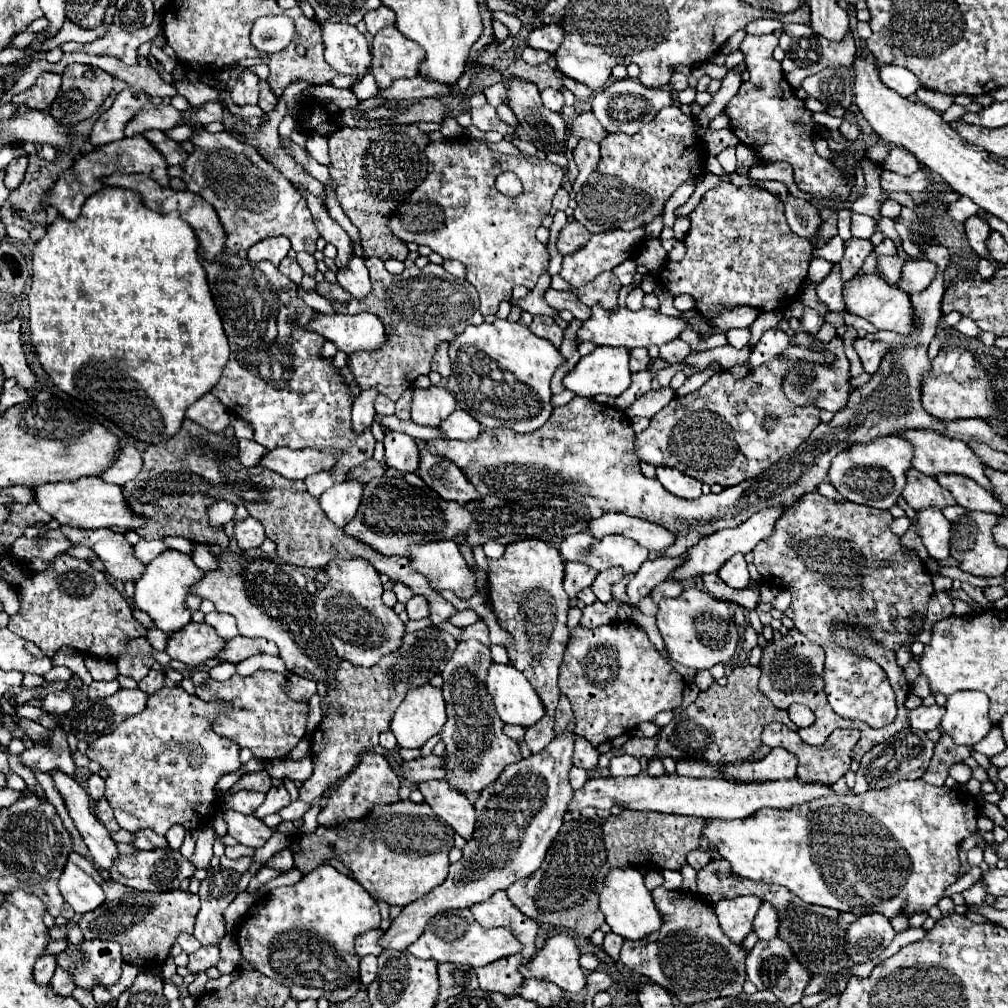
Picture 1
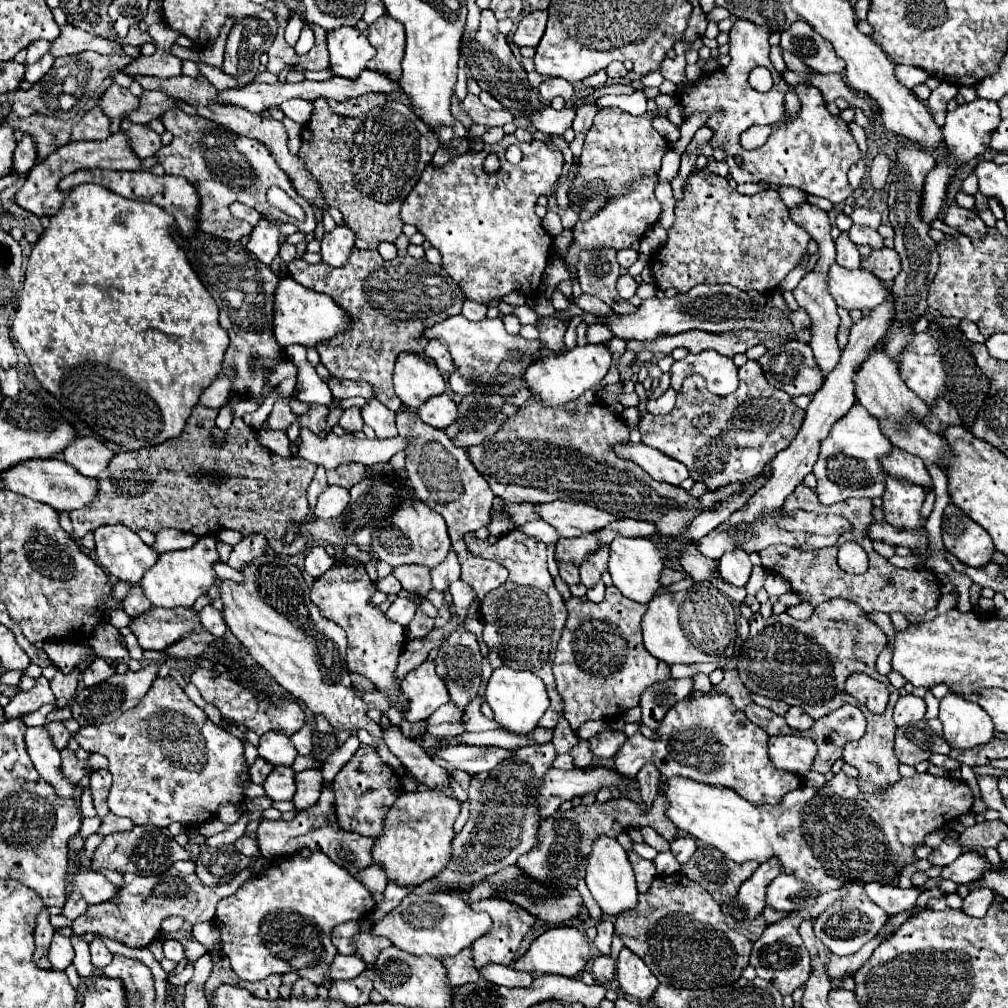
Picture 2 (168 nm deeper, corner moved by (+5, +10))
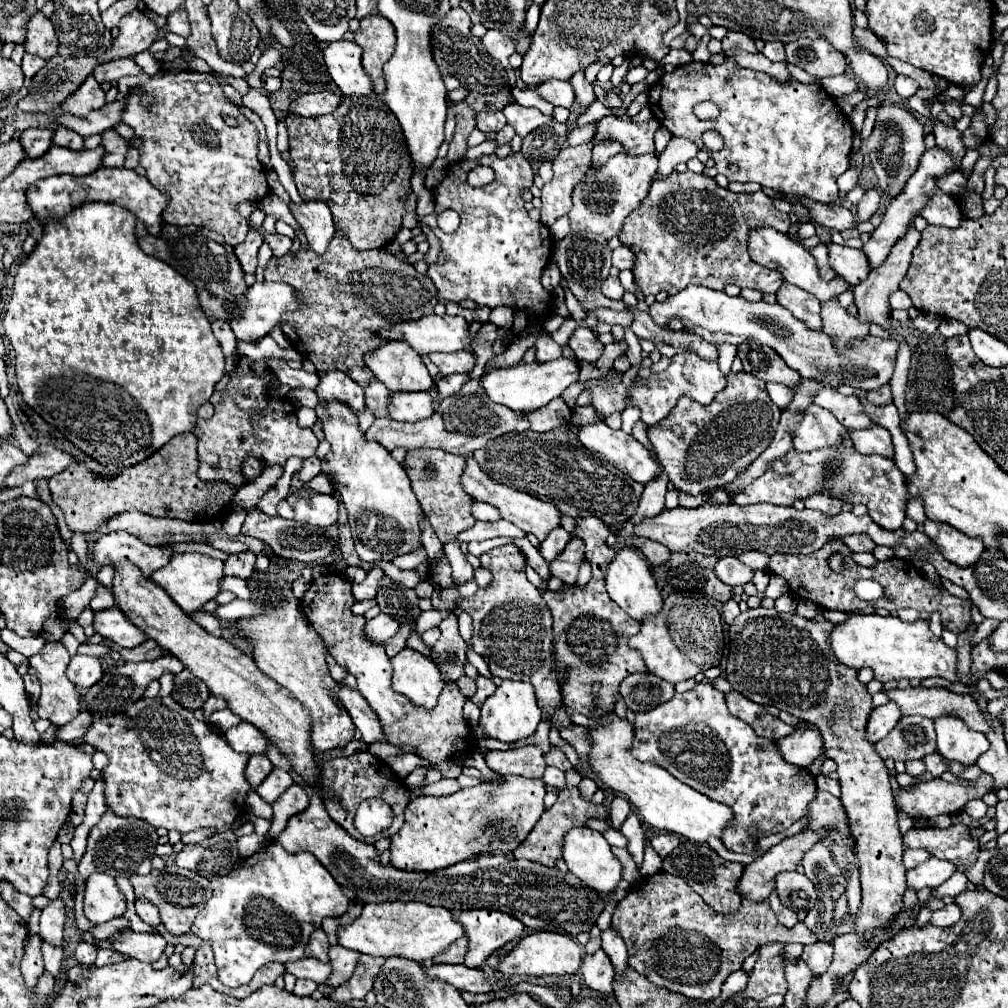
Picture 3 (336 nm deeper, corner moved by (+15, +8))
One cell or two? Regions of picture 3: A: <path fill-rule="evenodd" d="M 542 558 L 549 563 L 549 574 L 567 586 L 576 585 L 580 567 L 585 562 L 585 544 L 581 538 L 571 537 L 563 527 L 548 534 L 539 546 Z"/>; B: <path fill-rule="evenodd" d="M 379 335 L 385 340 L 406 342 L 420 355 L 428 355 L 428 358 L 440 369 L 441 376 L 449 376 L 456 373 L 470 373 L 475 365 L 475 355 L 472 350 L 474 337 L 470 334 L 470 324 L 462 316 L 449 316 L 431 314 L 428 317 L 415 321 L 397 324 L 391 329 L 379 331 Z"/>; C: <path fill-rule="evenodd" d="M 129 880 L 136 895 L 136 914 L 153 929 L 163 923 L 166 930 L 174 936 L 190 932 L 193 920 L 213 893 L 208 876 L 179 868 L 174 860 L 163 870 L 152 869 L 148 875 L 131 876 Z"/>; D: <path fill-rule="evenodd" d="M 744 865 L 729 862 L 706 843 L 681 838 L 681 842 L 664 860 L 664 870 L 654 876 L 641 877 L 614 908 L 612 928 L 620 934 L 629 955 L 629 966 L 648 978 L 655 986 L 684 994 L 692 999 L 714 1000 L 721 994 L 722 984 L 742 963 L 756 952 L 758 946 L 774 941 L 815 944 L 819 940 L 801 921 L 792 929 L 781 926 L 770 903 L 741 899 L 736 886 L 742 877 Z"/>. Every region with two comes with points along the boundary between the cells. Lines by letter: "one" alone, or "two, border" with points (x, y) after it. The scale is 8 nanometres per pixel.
A: two, border (571, 537), (558, 556), (549, 563)
B: two, border (470, 351), (467, 349), (451, 352), (434, 351), (426, 354)
C: two, border (136, 897), (148, 899), (156, 907), (159, 917), (163, 922)
D: two, border (664, 871), (681, 877), (710, 907), (719, 913), (724, 914), (736, 911), (741, 899)

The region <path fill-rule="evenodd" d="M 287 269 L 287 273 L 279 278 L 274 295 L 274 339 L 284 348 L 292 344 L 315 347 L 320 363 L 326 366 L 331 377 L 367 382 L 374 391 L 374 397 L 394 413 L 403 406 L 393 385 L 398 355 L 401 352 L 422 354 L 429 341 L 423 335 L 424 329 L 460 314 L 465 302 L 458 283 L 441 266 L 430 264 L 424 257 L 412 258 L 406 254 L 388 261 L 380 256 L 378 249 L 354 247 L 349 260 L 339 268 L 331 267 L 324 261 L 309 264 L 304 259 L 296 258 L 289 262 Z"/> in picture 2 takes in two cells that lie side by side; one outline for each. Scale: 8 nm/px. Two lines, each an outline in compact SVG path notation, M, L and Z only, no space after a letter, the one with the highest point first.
M352 248L349 260L339 268L331 267L324 261L317 264L309 264L304 259L292 260L287 265L287 275L310 290L324 293L333 297L336 305L340 306L344 313L350 317L350 326L346 332L341 332L328 339L325 343L317 344L315 347L320 356L320 363L326 366L331 377L363 381L370 384L374 397L384 404L386 408L396 412L403 406L403 402L394 391L393 371L395 362L401 352L422 354L429 340L425 339L423 333L427 327L443 322L449 316L460 314L465 296L458 283L454 282L448 273L441 268L430 264L426 258L412 258L412 256L397 256L388 261L380 256L378 249L361 250Z
M285 274L279 278L274 299L274 339L284 348L292 344L317 347L317 344L325 343L335 335L346 332L350 326L350 317L335 304L333 297L298 284L290 275Z

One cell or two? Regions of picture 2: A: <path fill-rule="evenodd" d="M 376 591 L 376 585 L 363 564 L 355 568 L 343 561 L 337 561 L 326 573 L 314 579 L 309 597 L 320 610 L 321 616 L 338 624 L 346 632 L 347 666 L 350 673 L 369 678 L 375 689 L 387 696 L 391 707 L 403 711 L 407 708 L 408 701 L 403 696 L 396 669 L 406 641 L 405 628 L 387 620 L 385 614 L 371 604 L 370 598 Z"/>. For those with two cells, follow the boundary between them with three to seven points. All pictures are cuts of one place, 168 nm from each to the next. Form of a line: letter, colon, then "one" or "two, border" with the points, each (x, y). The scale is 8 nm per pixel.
A: one

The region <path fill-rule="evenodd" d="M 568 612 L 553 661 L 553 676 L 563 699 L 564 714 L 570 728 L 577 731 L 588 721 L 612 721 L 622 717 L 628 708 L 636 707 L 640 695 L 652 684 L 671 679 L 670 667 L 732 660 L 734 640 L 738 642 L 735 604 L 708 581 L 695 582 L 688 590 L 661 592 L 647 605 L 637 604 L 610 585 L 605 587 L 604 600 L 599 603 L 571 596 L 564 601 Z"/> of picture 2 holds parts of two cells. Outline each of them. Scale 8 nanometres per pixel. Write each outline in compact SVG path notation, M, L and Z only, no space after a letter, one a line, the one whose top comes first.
M708 581L695 582L688 590L661 592L647 604L642 616L644 648L668 666L690 666L702 662L722 664L732 660L730 656L734 652L734 640L739 640L737 618L734 602Z
M613 585L605 587L602 602L595 603L585 597L571 596L564 604L568 615L556 648L553 676L558 693L563 699L563 717L570 723L573 731L577 731L581 724L588 721L612 721L622 717L628 708L639 705L640 695L646 688L671 679L671 666L654 658L644 648L641 621L647 605L637 604L625 598Z

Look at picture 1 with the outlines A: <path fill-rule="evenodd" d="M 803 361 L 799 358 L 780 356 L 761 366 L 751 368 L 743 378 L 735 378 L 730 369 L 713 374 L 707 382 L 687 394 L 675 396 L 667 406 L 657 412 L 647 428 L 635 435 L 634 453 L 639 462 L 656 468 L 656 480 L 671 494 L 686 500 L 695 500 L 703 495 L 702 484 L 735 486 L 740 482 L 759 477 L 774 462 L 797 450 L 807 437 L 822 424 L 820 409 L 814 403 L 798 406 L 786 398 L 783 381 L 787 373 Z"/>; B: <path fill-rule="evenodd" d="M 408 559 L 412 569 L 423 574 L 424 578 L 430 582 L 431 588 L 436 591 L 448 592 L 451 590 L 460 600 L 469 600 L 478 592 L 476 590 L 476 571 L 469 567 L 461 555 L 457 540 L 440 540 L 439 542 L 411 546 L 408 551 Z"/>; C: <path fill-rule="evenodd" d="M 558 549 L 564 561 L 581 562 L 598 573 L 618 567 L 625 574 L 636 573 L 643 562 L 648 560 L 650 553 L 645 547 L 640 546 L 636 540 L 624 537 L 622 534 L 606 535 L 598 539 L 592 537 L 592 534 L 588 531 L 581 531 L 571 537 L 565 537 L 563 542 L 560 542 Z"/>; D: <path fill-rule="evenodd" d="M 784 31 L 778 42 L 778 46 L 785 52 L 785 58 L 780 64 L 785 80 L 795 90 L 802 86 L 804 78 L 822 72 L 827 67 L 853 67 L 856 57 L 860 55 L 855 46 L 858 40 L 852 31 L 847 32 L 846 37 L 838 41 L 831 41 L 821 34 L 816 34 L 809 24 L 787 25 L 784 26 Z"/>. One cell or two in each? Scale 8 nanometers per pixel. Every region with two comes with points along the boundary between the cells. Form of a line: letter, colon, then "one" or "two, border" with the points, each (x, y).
A: two, border (656, 468), (658, 466), (674, 467), (702, 483)
B: one
C: one
D: one

